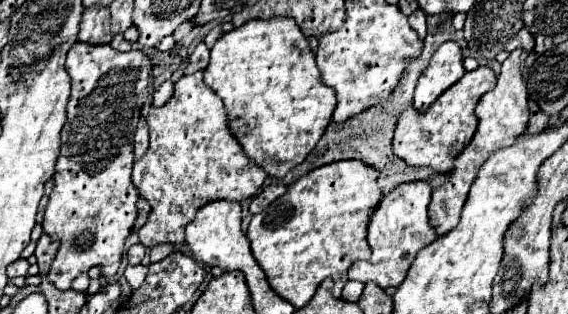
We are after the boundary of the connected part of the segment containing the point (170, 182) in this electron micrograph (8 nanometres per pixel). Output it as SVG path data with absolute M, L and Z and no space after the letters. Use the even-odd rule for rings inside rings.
M194 72L190 76L182 76L174 84L174 96L168 104L162 108L150 108L150 114L146 116L150 126L150 146L148 152L134 164L132 182L138 188L140 196L148 200L150 204L150 216L146 224L140 228L140 244L146 248L152 248L156 244L184 244L184 230L194 220L196 212L206 204L214 200L232 200L242 202L246 198L254 198L268 174L254 164L238 144L238 140L232 136L226 110L222 100L204 84L204 72Z

